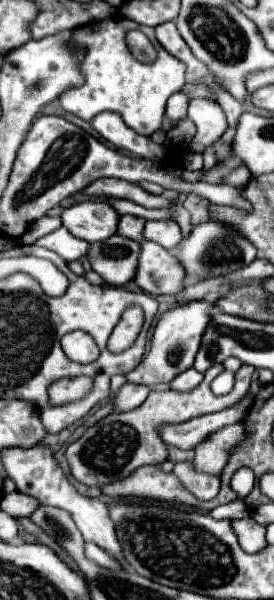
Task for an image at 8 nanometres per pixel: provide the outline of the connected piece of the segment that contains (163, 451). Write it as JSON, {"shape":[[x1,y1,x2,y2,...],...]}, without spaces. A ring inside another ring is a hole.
{"shape":[[221,364,211,366,205,372,203,382,191,390,191,392,177,392,177,390,151,390,147,400,131,410,131,412,123,412,123,414,109,414,105,418,101,418,97,424,89,426,85,430,85,434,75,440,73,444,67,446,65,458,69,462,71,474,87,484,87,486,101,486,119,478,129,476,135,468,145,466,145,464,161,464,163,460,167,460,167,446,159,436,159,428,169,426,169,424,179,424,179,422,187,422,195,416,203,416,203,414,211,414,211,412,221,412,225,408,235,406,239,400,245,398,249,384,251,384,251,374,255,372,253,366,241,366,237,376,235,376,235,388,225,394,225,396,215,396,209,388,209,384,213,382,213,378,223,370]]}

